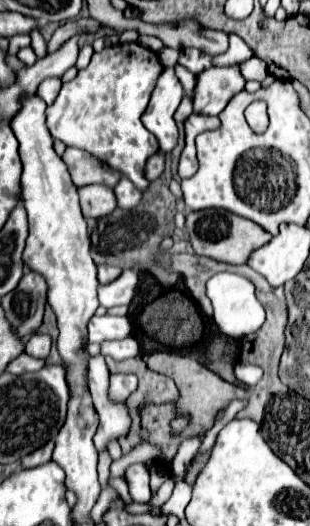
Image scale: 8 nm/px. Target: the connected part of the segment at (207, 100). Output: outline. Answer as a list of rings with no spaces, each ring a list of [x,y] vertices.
[[[237,66],[207,68],[195,74],[195,112],[217,116],[225,110],[233,94],[241,92],[246,81]]]

